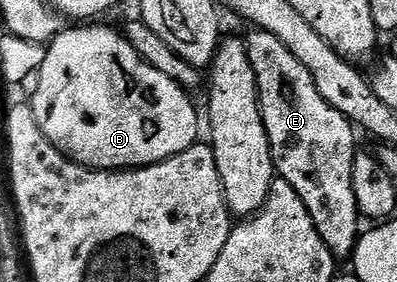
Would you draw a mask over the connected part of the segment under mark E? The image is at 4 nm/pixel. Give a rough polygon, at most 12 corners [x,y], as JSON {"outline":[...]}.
{"outline":[[246,45],[275,173],[338,260],[362,233],[357,131],[294,52]]}

